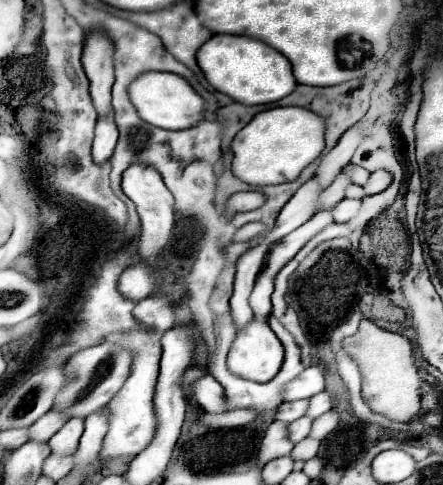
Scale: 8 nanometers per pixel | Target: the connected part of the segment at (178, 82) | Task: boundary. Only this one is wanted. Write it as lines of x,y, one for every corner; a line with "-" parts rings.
145,71
129,85
129,99
135,105
139,117
149,125
165,127
165,129
185,129
193,127
203,119
203,105
205,101
193,91
193,87
175,73
165,71

